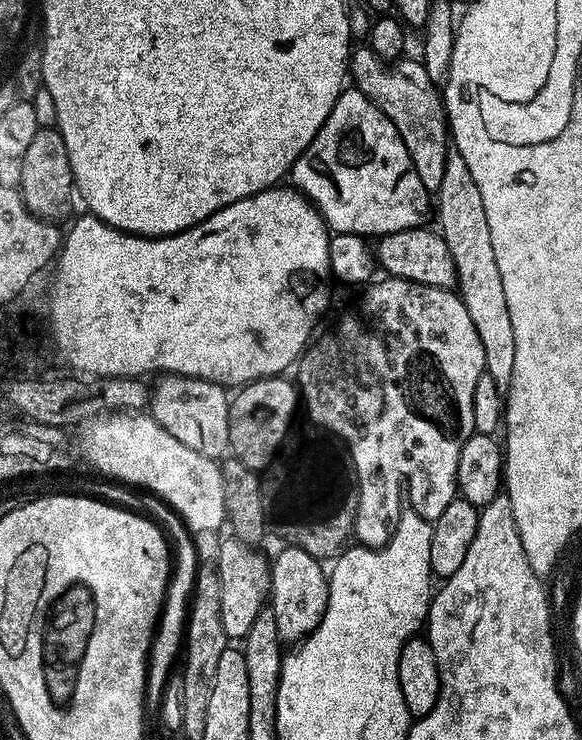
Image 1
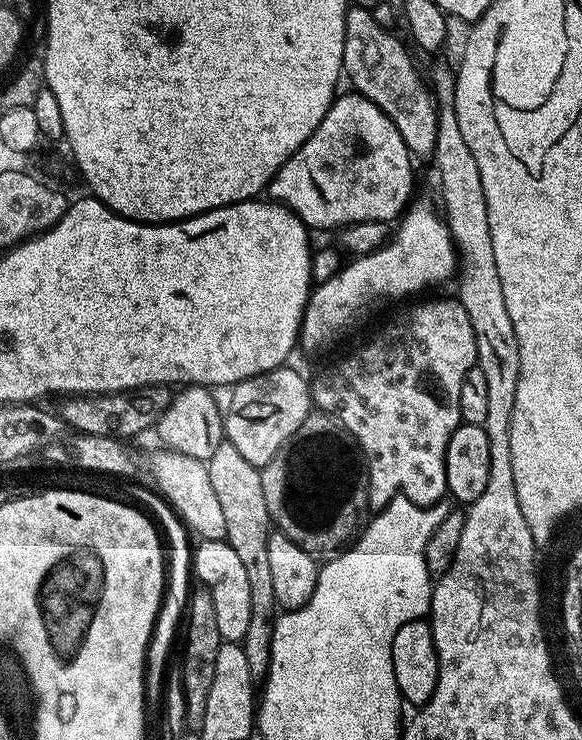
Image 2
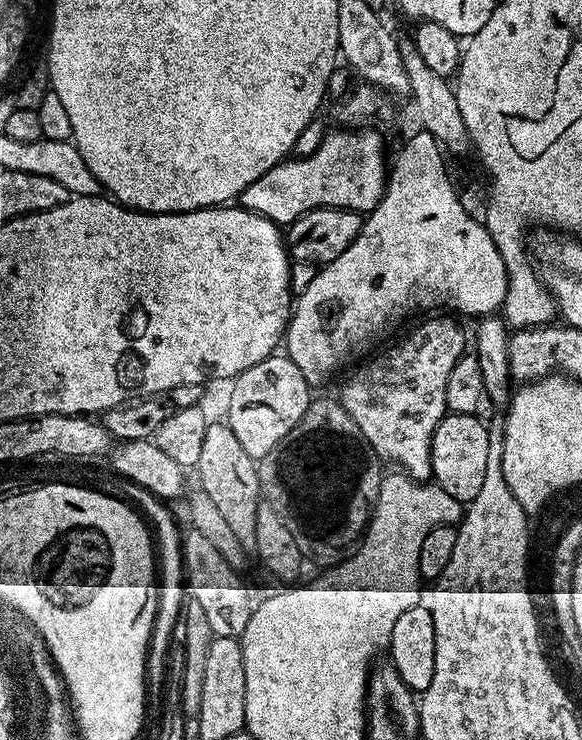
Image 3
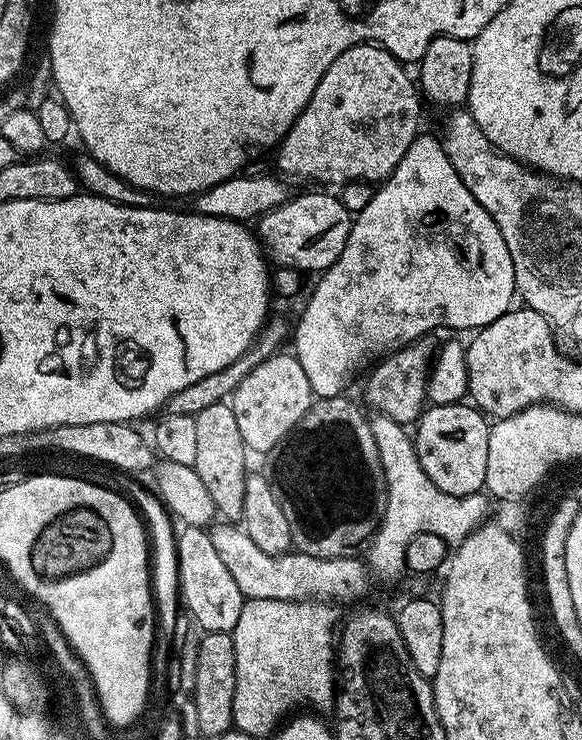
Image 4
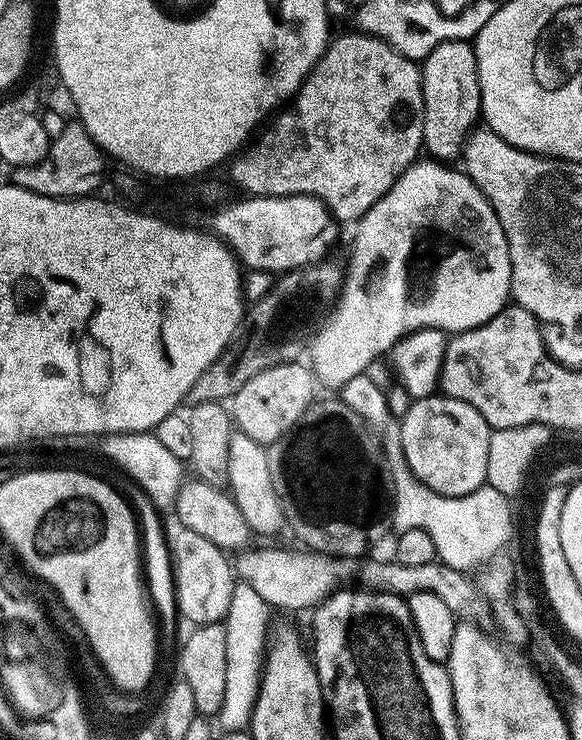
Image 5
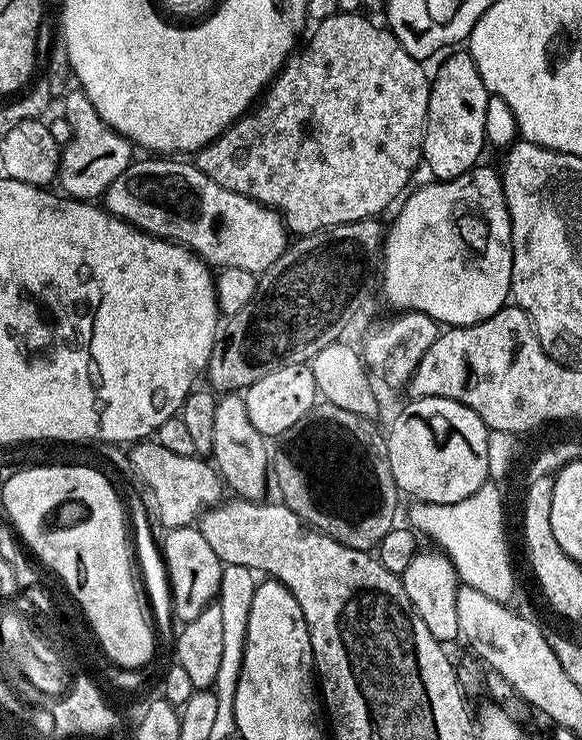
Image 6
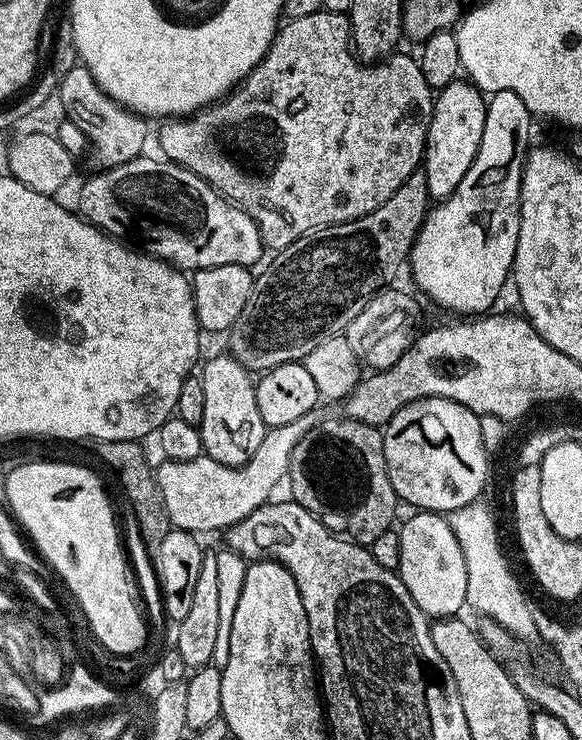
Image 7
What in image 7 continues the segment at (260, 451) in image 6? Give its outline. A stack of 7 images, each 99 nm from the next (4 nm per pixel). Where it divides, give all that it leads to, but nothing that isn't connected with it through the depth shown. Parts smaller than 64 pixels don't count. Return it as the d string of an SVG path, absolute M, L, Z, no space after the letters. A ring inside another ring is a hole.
M231 354L205 359L204 372L200 376L206 407L202 410L202 422L198 425L204 443L204 452L219 464L239 468L258 450L266 431L262 414L258 414L256 380L253 373L242 367Z

